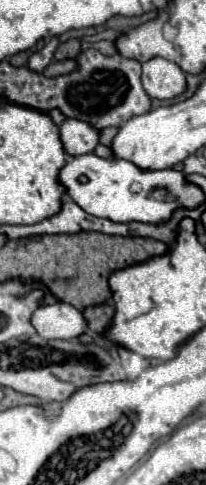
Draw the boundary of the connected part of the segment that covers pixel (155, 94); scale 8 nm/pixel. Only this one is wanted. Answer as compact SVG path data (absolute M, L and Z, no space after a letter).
M156 56L142 64L142 86L150 98L170 100L186 90L186 78L178 64Z

